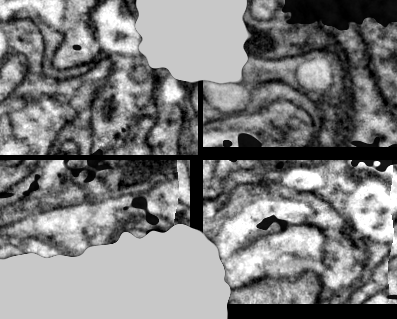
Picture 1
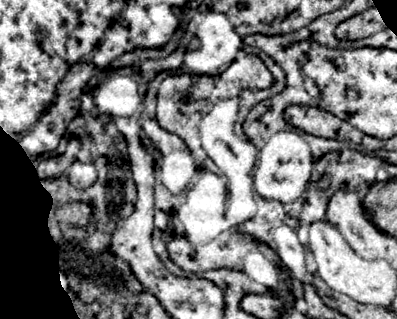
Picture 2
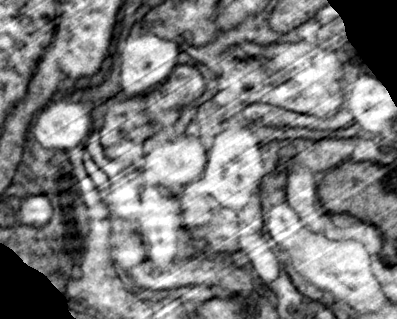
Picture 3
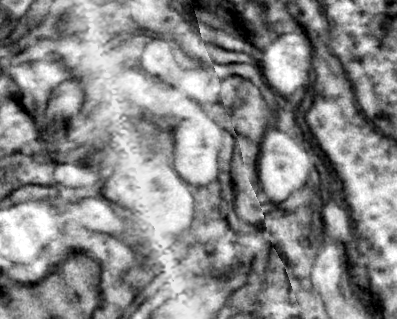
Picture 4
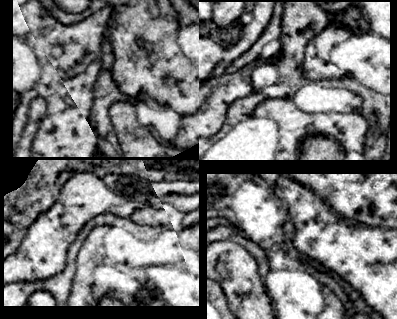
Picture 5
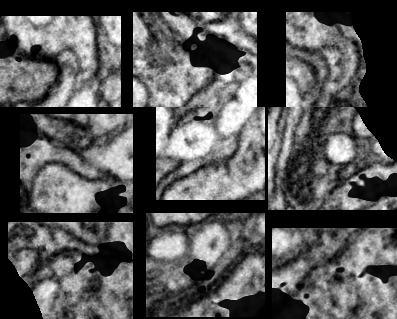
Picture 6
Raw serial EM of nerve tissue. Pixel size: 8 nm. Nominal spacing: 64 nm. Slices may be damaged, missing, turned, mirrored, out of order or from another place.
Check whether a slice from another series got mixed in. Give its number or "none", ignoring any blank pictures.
none

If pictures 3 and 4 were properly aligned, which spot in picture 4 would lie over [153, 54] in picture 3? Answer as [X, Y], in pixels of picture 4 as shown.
[285, 178]

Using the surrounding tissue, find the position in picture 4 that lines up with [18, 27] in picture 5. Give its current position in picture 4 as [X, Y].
[193, 177]

